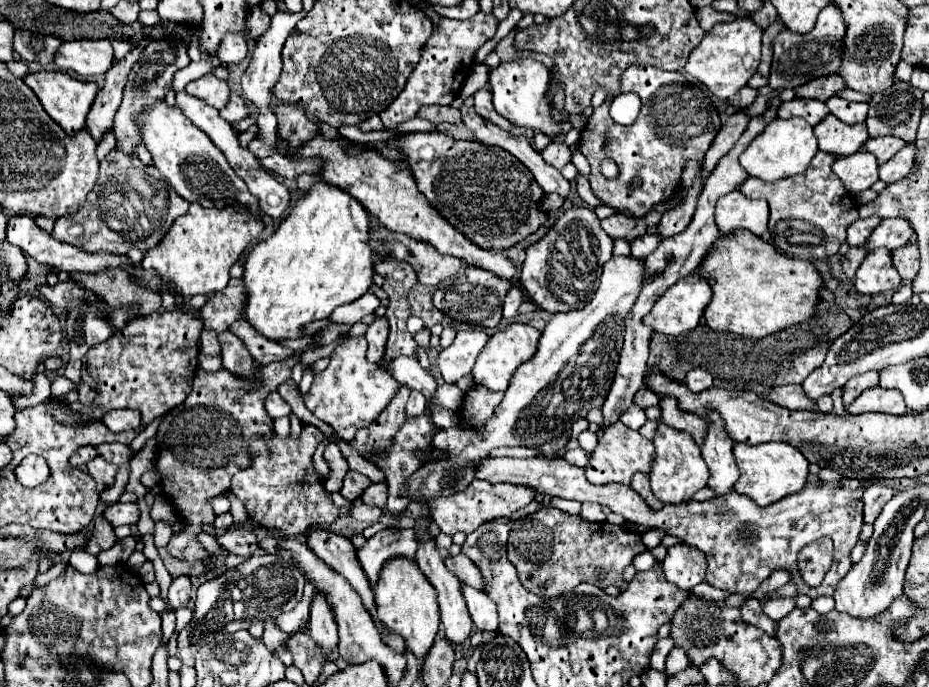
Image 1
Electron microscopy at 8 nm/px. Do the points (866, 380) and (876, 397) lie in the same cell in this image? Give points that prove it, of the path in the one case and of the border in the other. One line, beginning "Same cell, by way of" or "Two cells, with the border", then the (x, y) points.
Two cells, with the border (847, 410), (850, 408), (850, 405), (863, 392), (866, 392), (866, 389), (877, 387), (879, 384)

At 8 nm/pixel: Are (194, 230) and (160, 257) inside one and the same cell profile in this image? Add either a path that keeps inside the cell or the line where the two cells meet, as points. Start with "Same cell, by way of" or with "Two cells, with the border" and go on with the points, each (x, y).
Same cell, by way of (182, 251)

